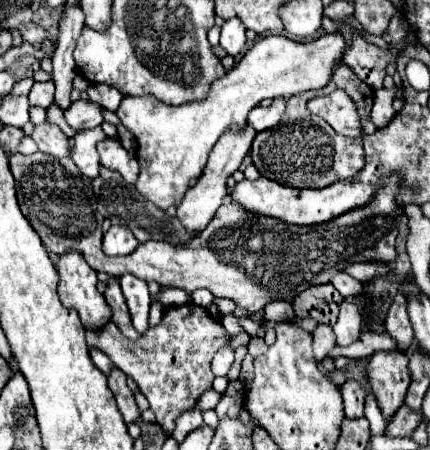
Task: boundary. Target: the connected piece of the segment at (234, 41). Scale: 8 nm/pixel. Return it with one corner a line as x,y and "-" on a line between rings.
229,18
221,26
221,46
225,48
225,52
229,56
237,56
241,52
241,48
245,46
245,42
247,42
247,38
245,38
243,22
237,18

